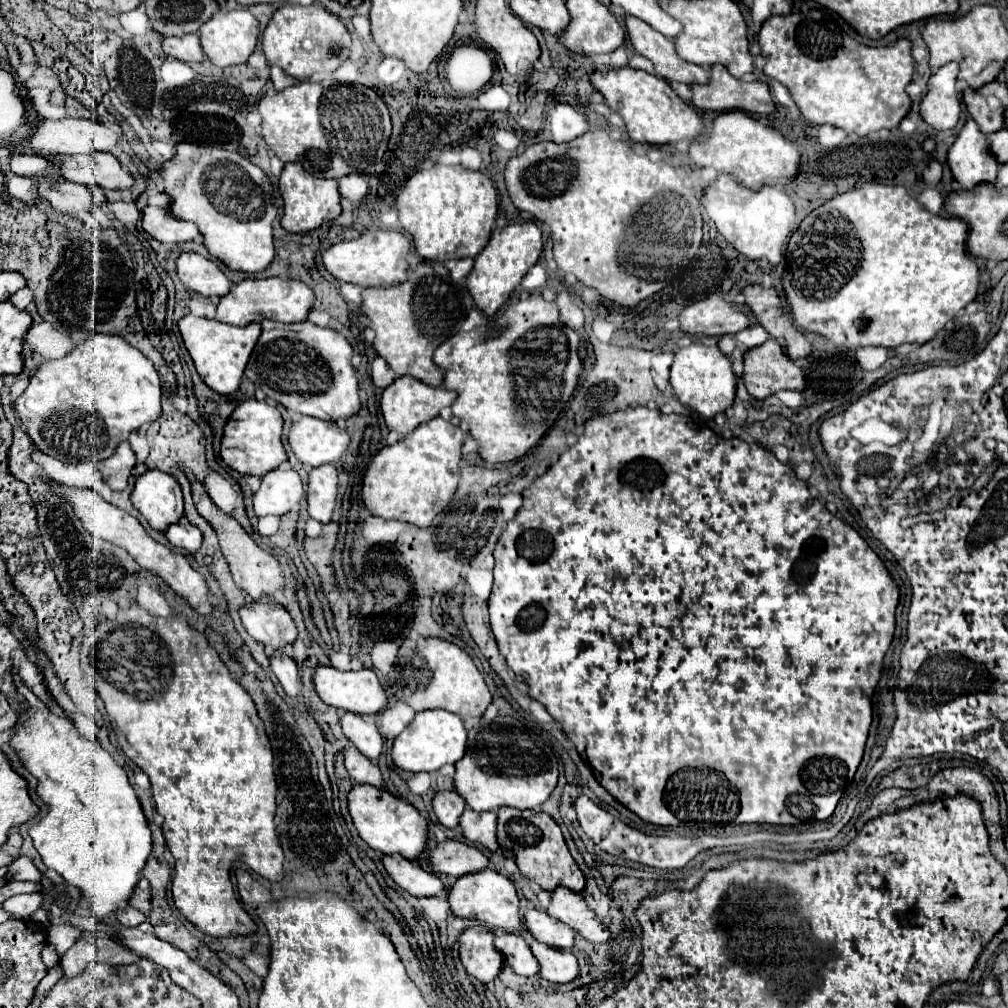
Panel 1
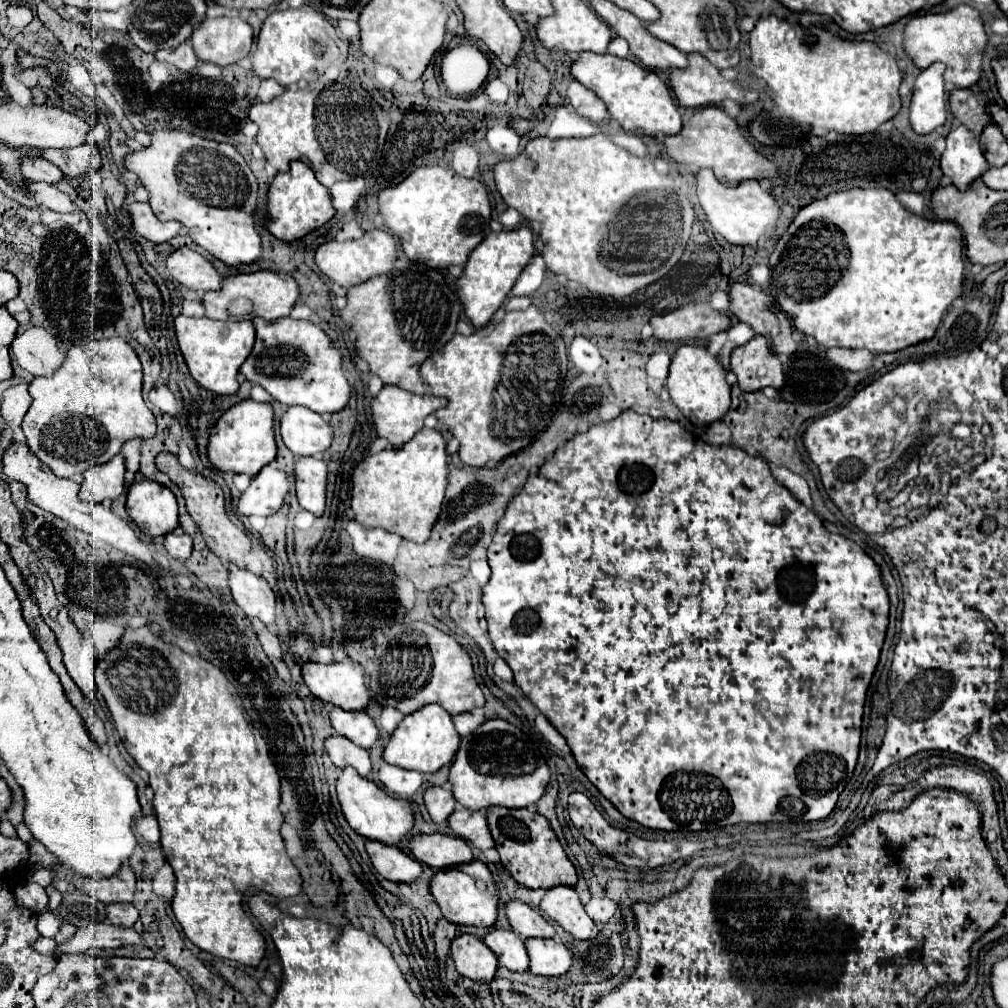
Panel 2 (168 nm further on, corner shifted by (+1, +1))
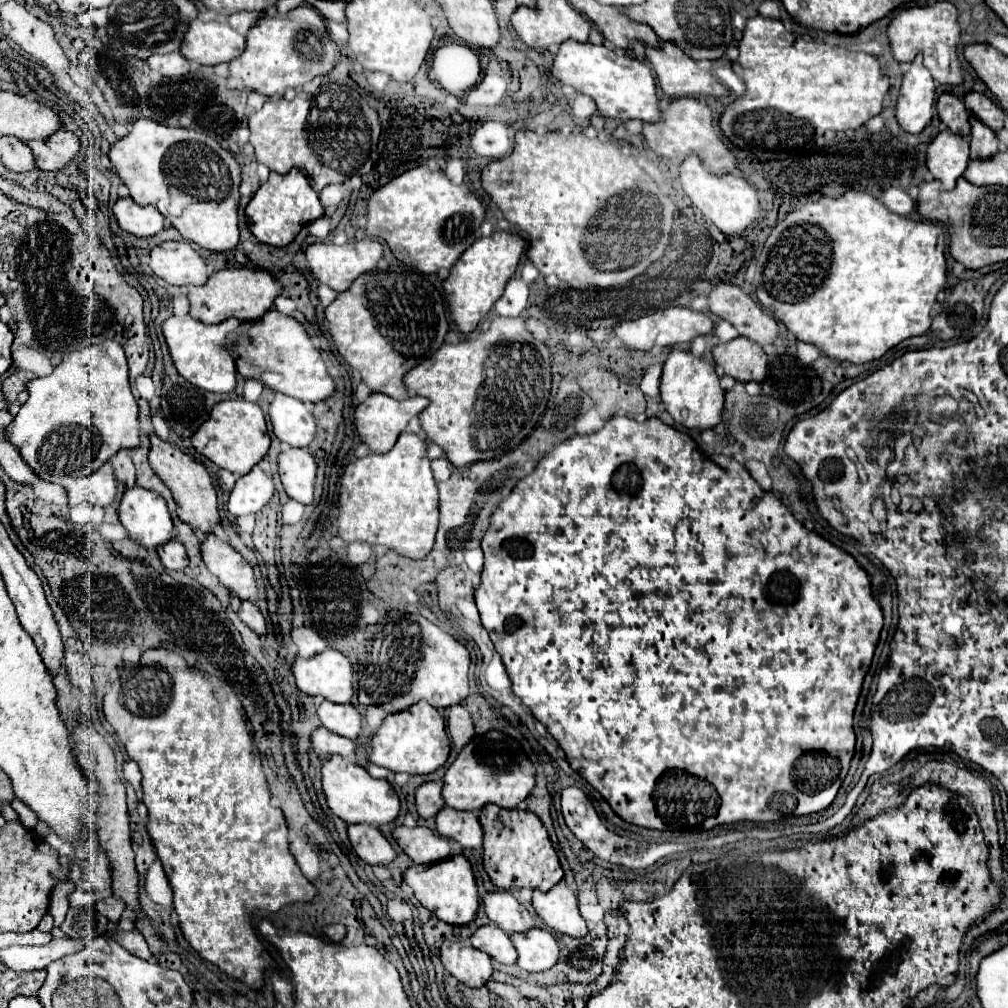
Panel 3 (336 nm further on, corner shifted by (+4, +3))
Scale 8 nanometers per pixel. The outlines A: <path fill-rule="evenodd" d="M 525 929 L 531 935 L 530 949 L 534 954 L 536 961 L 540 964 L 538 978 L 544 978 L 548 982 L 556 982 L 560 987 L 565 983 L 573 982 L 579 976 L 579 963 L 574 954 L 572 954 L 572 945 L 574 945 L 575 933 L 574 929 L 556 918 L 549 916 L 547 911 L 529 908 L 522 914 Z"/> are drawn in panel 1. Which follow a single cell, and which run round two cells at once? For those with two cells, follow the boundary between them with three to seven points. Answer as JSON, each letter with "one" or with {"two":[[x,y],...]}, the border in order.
{"A":{"two":[[532,939],[535,938],[556,948],[570,949]]}}

